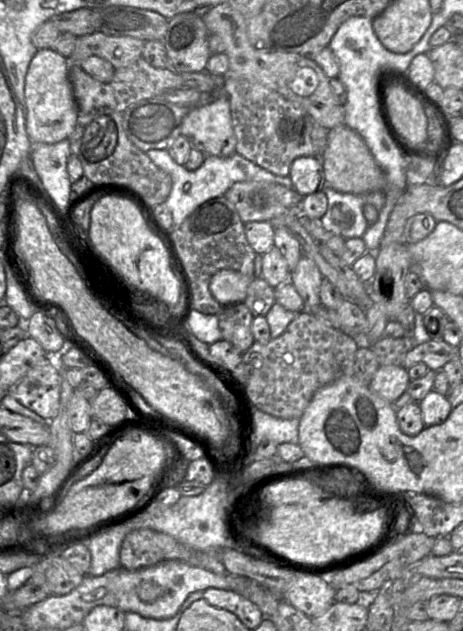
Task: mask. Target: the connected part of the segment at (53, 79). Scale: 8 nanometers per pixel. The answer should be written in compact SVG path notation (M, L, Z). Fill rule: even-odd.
M52 48L39 49L30 61L25 76L25 129L31 142L55 144L74 131L78 109L68 77L69 58Z

